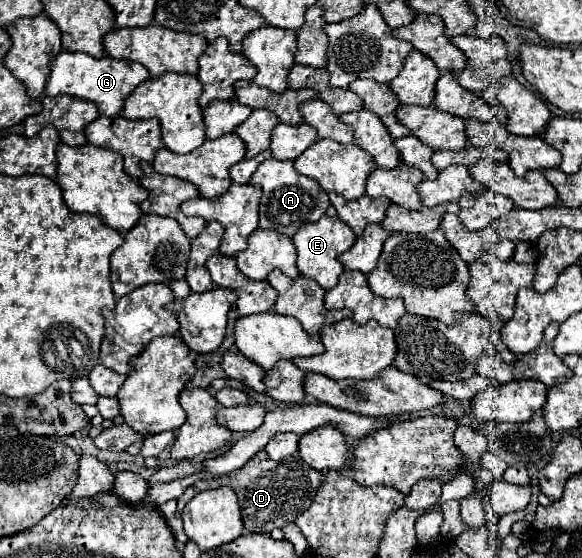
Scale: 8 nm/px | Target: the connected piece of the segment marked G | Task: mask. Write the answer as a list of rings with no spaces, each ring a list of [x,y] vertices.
[[[61,52],[53,62],[51,62],[51,74],[47,78],[45,94],[47,96],[73,96],[73,98],[83,98],[91,100],[97,104],[99,114],[103,116],[119,116],[123,112],[125,100],[131,96],[131,92],[145,82],[149,72],[137,64],[137,62],[125,62],[125,60],[115,60],[115,58],[91,58],[89,54],[83,52]]]

